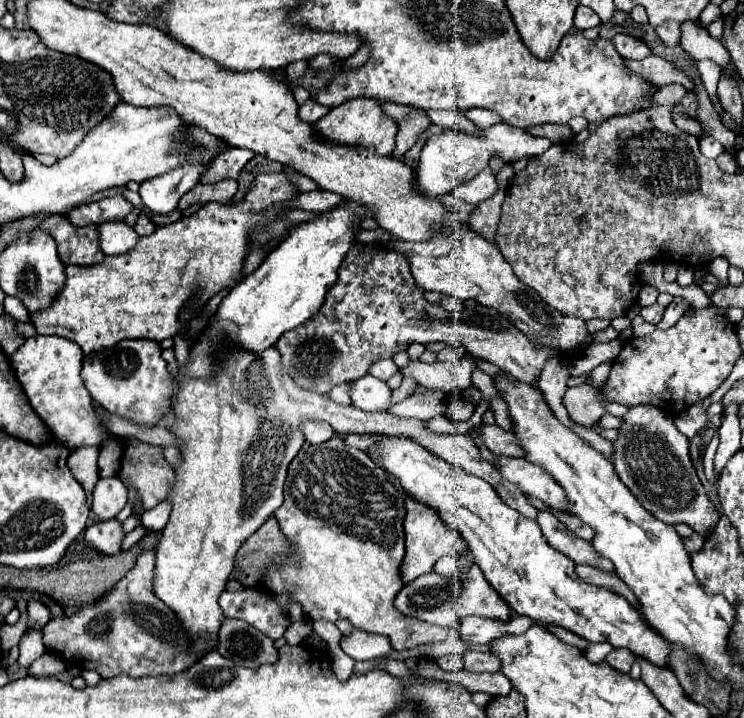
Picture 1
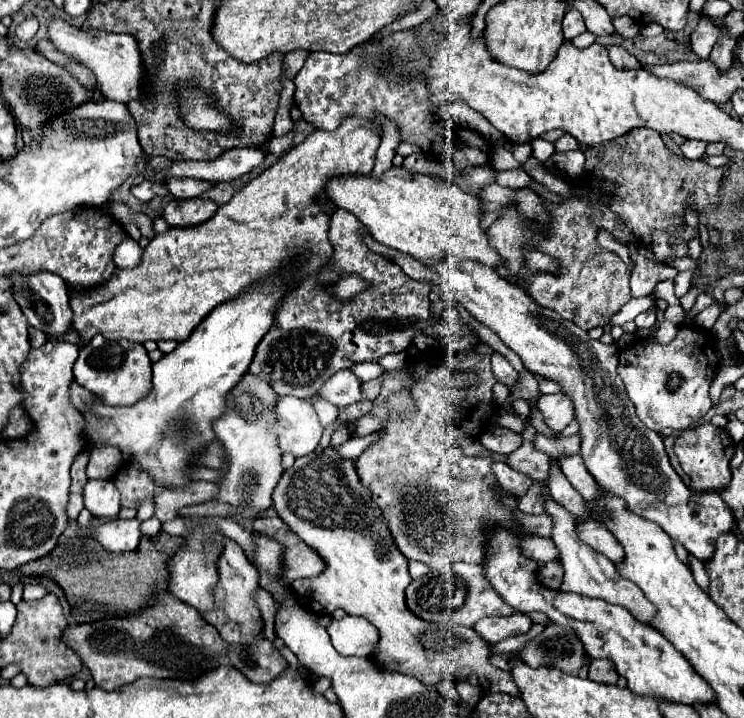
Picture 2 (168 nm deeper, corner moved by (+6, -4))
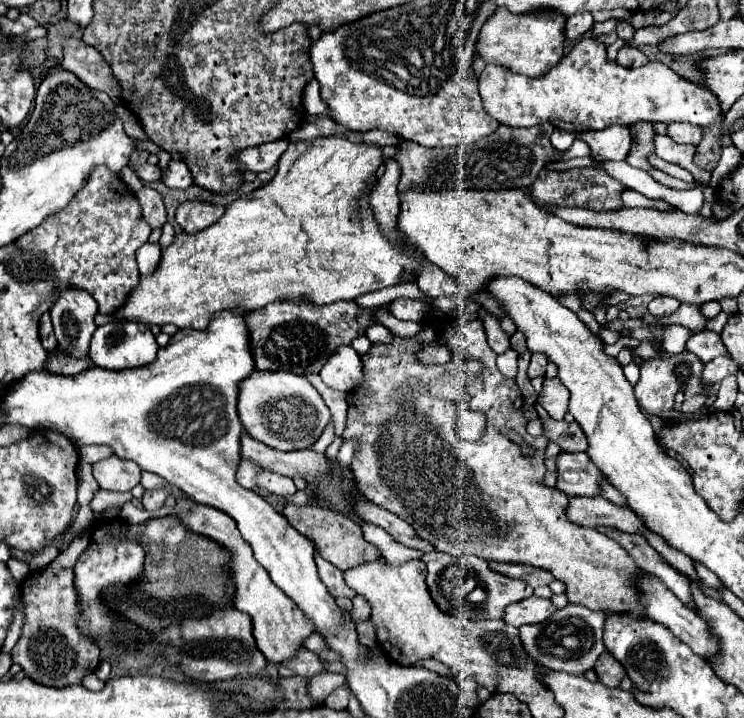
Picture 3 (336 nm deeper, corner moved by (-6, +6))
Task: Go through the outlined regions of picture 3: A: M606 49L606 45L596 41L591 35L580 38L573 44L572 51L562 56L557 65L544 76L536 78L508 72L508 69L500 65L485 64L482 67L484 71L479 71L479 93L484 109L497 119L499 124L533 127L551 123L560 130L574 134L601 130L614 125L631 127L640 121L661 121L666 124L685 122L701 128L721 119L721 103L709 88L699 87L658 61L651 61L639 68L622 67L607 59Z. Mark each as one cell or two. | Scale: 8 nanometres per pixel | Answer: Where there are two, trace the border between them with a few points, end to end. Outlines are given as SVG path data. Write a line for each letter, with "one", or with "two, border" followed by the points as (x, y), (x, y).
A: one

